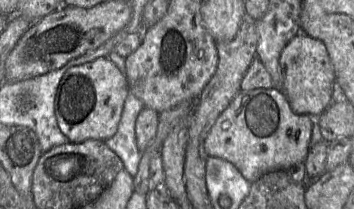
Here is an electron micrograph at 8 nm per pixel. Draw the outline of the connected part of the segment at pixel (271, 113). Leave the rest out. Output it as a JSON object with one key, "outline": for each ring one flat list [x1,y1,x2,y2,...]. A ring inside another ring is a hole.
{"outline":[[281,89,240,91,211,128,204,150,208,157,232,163,247,181,253,183,266,172,288,170,305,162,315,122,315,117,295,113]]}

